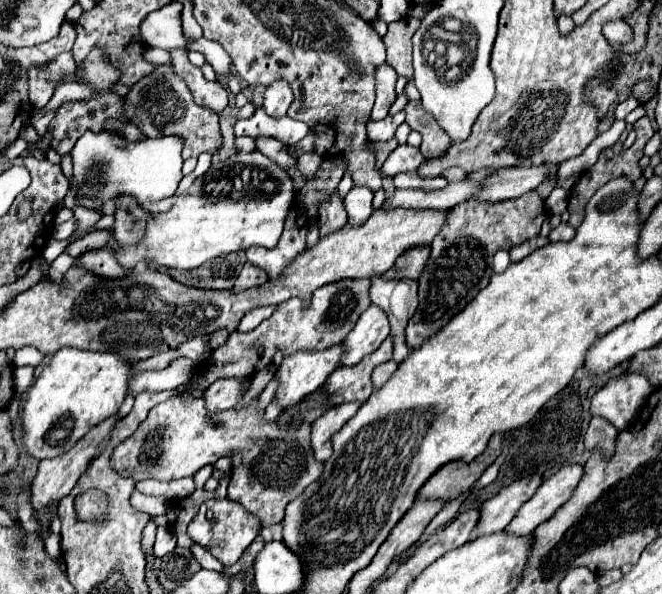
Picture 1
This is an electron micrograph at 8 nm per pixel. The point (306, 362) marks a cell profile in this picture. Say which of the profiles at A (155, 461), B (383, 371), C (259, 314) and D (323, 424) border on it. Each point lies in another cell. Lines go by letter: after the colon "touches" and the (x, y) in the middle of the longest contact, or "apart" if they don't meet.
A: touches (305, 396)
B: apart
C: apart
D: apart

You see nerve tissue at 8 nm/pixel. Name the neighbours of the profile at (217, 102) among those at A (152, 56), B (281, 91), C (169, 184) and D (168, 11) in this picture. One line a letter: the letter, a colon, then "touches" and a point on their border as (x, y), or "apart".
A: touches (170, 57)
B: apart
C: apart
D: touches (177, 47)

